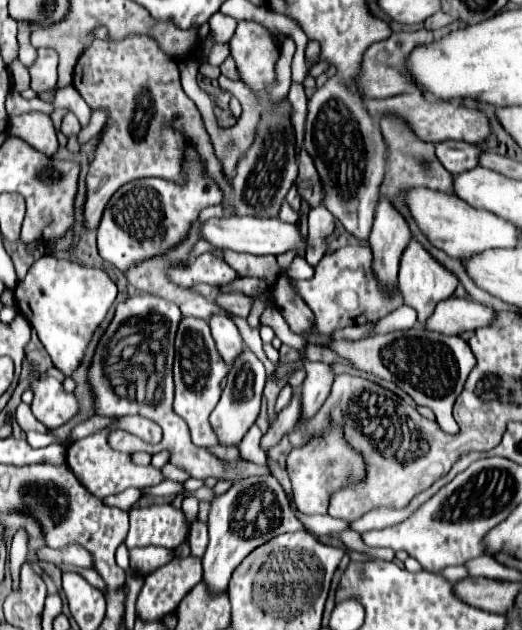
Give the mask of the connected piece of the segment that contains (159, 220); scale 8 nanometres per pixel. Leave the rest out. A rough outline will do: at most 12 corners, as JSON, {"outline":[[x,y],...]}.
{"outline":[[199,161],[185,185],[137,179],[111,197],[99,255],[125,273],[187,239],[221,203]]}

